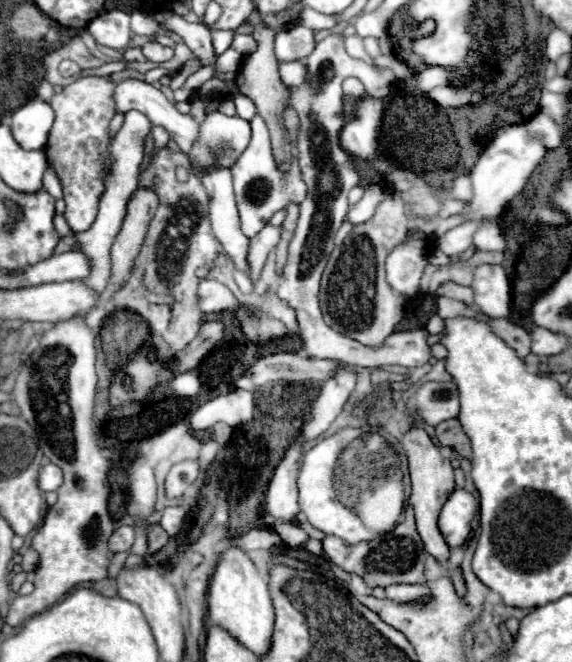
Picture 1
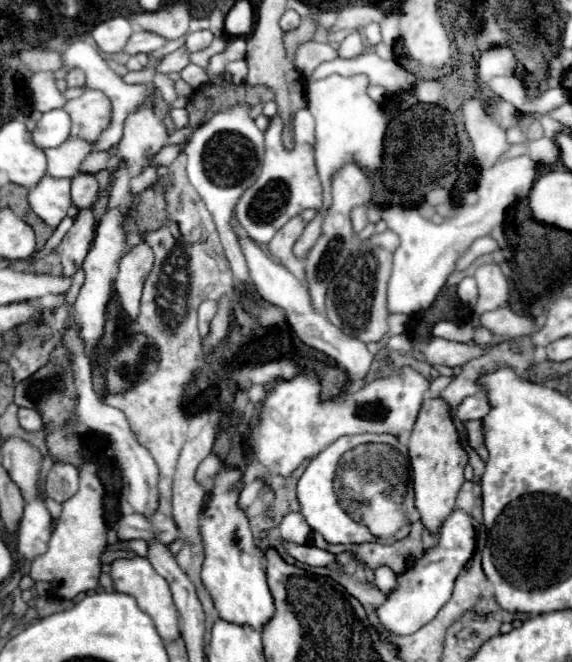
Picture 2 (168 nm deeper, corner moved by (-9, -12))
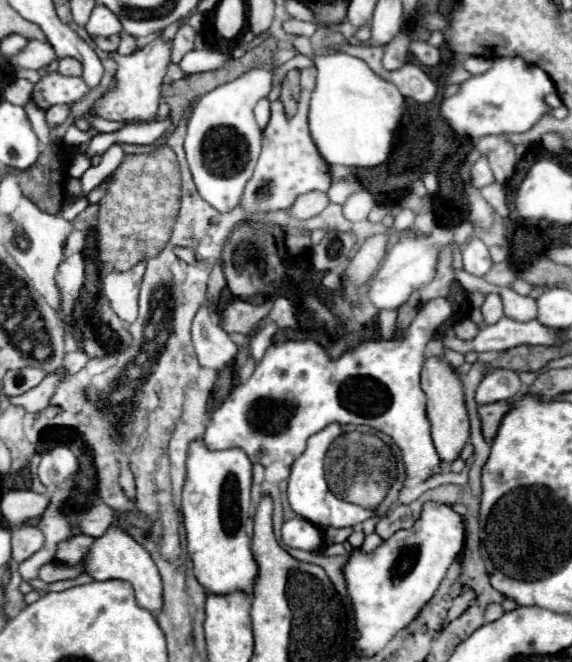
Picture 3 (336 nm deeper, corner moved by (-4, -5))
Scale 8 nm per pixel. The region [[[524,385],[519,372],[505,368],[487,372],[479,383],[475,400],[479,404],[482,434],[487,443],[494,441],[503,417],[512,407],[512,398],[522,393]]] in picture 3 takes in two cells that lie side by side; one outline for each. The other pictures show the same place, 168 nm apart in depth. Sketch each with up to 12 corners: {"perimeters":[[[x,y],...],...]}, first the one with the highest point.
{"perimeters":[[[493,369],[479,383],[479,405],[512,400],[524,385],[519,372]],[[511,400],[479,405],[482,434],[494,441]]]}

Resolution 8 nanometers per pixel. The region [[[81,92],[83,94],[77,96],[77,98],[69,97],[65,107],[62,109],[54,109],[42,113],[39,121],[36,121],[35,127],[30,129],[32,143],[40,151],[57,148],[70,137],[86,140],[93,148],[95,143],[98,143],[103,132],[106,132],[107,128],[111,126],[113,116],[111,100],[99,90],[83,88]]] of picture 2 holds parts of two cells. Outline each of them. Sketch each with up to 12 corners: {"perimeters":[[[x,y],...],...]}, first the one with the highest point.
{"perimeters":[[[83,88],[62,110],[70,137],[93,148],[111,126],[112,103]],[[62,109],[42,113],[30,129],[40,151],[70,138],[71,117]]]}

